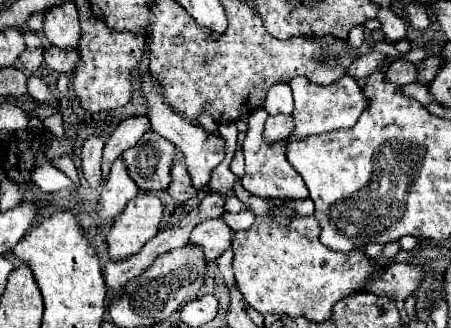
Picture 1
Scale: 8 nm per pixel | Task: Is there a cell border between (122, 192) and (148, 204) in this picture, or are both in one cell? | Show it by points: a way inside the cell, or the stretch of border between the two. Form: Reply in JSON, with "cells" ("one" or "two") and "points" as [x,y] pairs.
{"cells":"two","points":[[112,223],[113,220],[116,220],[124,212],[124,209],[126,208],[128,201],[130,201],[130,199],[133,199],[139,192]]}

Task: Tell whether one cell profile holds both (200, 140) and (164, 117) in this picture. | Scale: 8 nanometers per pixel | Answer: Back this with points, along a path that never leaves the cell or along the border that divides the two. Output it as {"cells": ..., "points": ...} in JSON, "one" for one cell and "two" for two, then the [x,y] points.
{"cells":"one","points":[[182,126]]}

